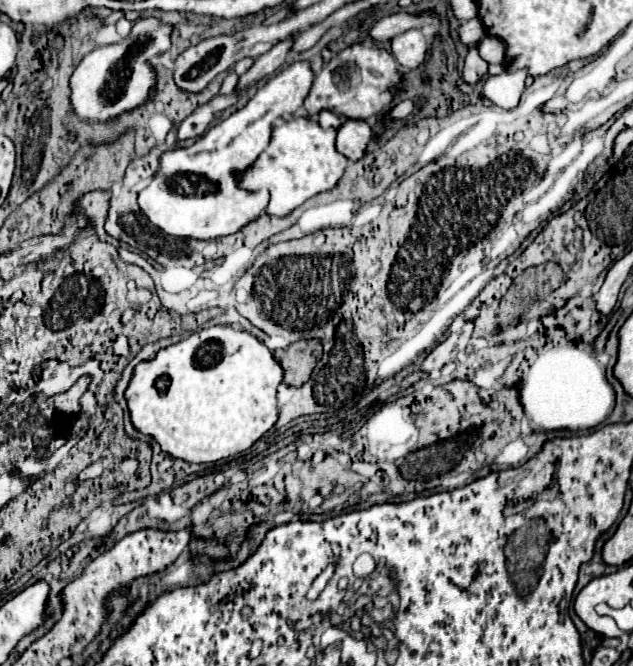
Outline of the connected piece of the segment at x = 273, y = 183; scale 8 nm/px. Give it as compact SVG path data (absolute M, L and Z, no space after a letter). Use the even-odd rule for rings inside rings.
M296 119L282 121L274 125L272 143L256 161L256 167L240 179L240 187L248 187L248 191L258 191L260 187L268 187L270 205L266 213L270 215L288 215L292 209L300 207L306 199L332 189L342 177L348 159L336 151L334 147L336 131L322 129L314 119Z

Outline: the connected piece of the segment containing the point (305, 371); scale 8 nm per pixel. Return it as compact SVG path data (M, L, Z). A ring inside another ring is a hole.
M302 339L286 349L276 349L274 355L284 367L284 383L300 387L310 379L310 373L322 355L322 343L320 339Z

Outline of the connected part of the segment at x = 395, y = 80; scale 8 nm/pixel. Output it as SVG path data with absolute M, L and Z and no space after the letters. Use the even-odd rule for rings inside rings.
M354 43L340 51L330 63L316 75L314 85L304 101L304 107L310 117L320 115L320 111L328 109L346 119L370 119L390 109L392 91L402 83L402 73L398 71L398 63L392 55L382 49L366 47L364 43Z

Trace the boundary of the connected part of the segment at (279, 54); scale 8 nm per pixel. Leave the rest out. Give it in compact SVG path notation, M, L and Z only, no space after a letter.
M288 37L288 39L280 41L280 43L276 43L268 53L260 55L260 57L254 61L254 65L240 77L238 87L240 87L240 89L242 89L242 87L248 87L248 85L252 85L252 83L264 79L266 75L274 73L274 71L284 63L286 55L290 53L290 49L292 49L292 45L294 45L294 39L296 39L296 37Z

